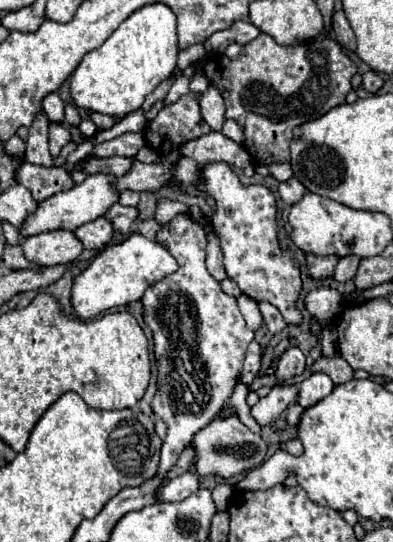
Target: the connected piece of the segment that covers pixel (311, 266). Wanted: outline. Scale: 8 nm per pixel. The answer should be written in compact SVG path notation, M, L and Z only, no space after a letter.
M306 254L306 262L308 262L308 272L310 272L314 278L326 278L326 276L332 276L338 258L336 258L336 256Z

